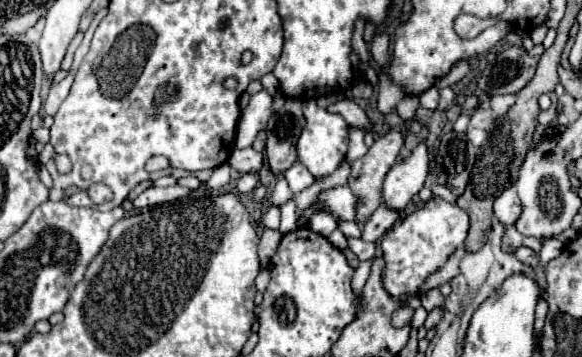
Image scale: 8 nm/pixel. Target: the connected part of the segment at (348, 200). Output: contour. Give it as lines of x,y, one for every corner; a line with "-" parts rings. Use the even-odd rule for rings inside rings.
333,187
319,195
319,203
327,207
335,217
355,221
355,205
357,197
349,187

